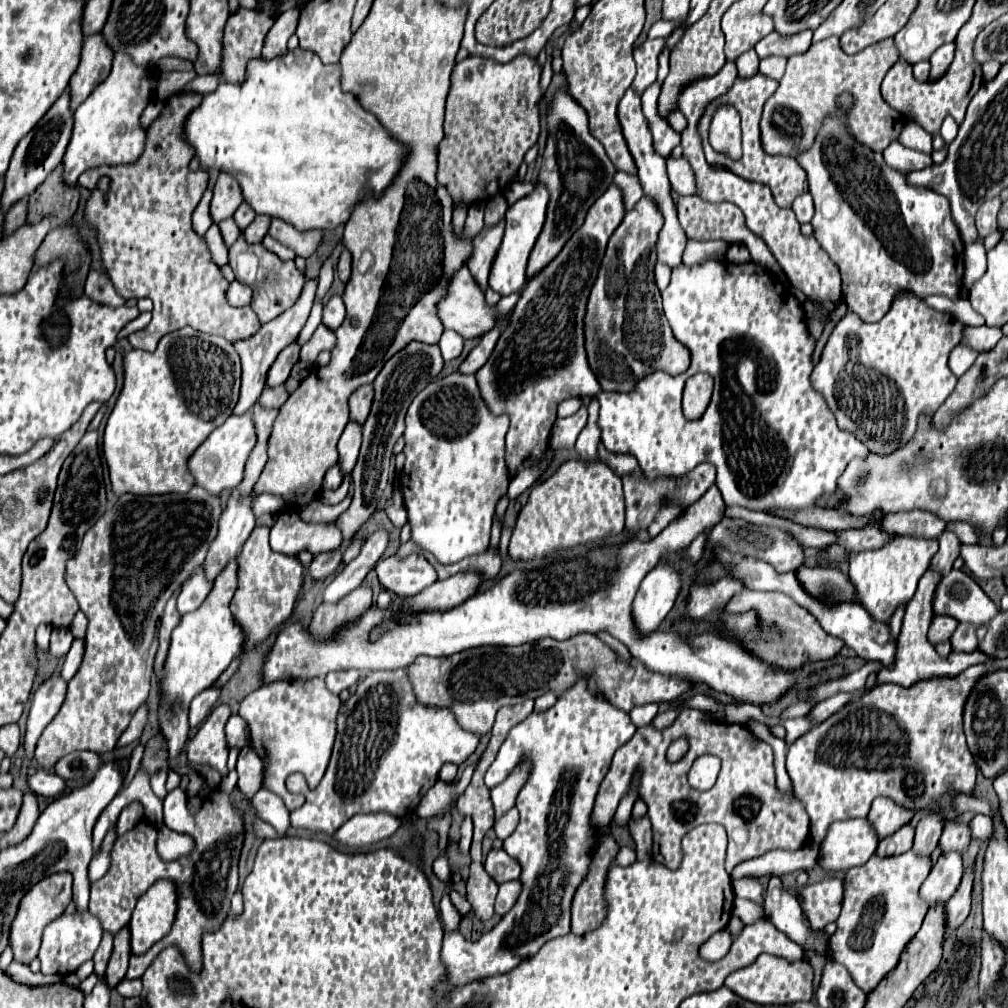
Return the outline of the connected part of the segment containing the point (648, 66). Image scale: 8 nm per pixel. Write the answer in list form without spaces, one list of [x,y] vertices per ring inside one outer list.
[[[645,40],[639,48],[635,48],[637,76],[633,80],[633,88],[639,94],[657,80],[657,56],[665,43],[666,40]]]

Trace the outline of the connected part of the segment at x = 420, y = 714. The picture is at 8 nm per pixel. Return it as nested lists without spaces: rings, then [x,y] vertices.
[[[399,668],[399,670],[387,670],[387,672],[369,672],[357,686],[357,690],[351,694],[351,698],[347,702],[341,704],[339,714],[337,714],[337,738],[335,738],[335,746],[333,746],[333,754],[327,766],[327,772],[323,776],[323,780],[319,782],[319,786],[315,790],[308,790],[308,786],[301,773],[291,774],[286,780],[286,787],[292,793],[302,793],[305,797],[305,804],[301,808],[297,808],[295,812],[291,812],[291,826],[293,828],[307,828],[307,830],[317,830],[317,832],[327,832],[327,834],[335,834],[335,830],[339,830],[339,826],[343,826],[343,822],[347,822],[349,818],[353,818],[355,814],[367,814],[372,812],[389,812],[397,818],[409,816],[415,812],[419,800],[425,796],[425,792],[437,782],[439,770],[443,768],[443,764],[451,762],[451,764],[463,764],[477,748],[479,744],[479,736],[473,732],[467,732],[459,726],[457,718],[451,714],[451,710],[447,708],[435,708],[435,706],[423,706],[415,700],[415,694],[411,690],[411,680],[407,680],[407,670]]]

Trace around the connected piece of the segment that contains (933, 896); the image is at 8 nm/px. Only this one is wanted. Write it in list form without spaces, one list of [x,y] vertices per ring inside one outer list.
[[[959,852],[941,854],[941,858],[935,862],[931,874],[921,886],[921,898],[929,904],[935,904],[935,902],[945,904],[957,890],[961,876],[963,876],[961,854]]]

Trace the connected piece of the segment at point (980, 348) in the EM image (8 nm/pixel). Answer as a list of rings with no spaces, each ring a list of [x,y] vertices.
[[[967,326],[963,342],[977,352],[987,352],[1001,340],[1001,336],[1003,336],[1001,328],[989,328],[989,326],[973,328],[973,326]]]

